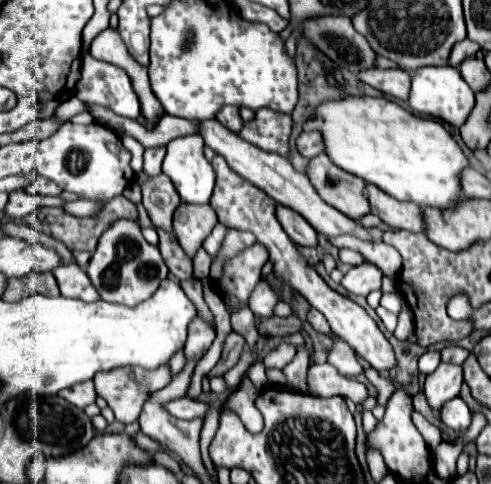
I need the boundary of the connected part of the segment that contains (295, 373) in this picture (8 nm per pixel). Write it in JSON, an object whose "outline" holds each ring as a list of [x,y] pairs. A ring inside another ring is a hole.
{"outline":[[[298,347],[298,353],[296,353],[296,357],[292,359],[292,363],[288,363],[288,367],[284,369],[284,375],[288,377],[288,381],[292,383],[292,387],[294,387],[298,393],[304,393],[304,395],[310,395],[310,397],[318,397],[318,395],[312,393],[310,387],[308,387],[308,381],[306,381],[308,367],[310,367],[310,361],[308,361],[306,349],[304,349],[304,347]]]}

